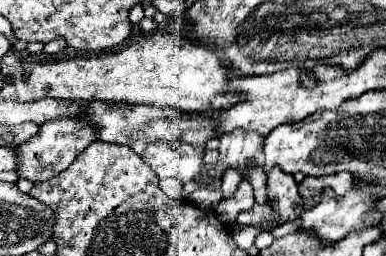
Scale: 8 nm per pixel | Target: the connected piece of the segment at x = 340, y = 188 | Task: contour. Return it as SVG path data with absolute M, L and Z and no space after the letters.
M349 172L323 176L321 180L323 180L323 184L325 184L327 188L333 188L337 194L345 194L345 192L351 188L351 182L353 182L353 178L351 178L351 174L349 174Z

